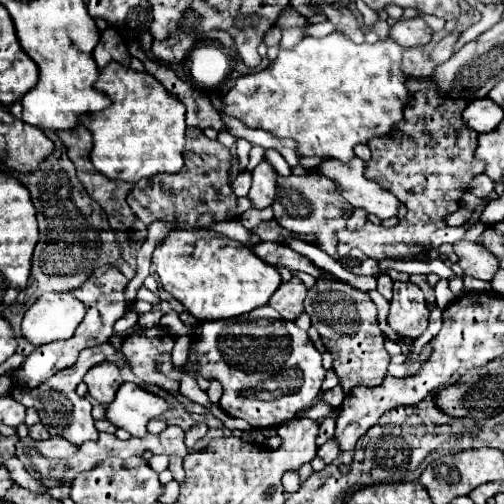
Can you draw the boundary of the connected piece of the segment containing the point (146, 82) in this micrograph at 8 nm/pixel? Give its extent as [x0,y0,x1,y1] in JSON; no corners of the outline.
[83,62,185,182]

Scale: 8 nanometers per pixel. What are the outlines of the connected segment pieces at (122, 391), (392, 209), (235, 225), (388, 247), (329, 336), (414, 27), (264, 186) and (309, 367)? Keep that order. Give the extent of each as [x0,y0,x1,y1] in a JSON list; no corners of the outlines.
[[105,382,167,437],[325,160,399,220],[209,220,249,242],[337,222,421,260],[305,280,391,396],[391,18,433,48],[247,160,277,210],[155,320,325,428]]

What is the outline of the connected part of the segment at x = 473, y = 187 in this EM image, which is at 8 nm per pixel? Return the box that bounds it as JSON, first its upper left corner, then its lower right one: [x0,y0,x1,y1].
[469,174,495,198]

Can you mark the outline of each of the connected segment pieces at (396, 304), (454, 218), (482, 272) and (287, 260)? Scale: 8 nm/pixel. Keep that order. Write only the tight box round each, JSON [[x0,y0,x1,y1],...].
[[389,282,429,338],[445,206,471,226],[453,240,499,280],[253,242,325,278]]

